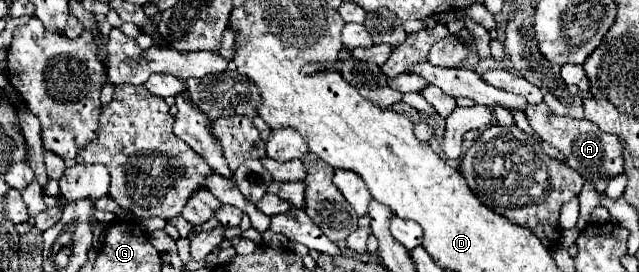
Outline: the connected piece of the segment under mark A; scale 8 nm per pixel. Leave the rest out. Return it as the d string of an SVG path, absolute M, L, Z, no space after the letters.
M545 103L527 105L525 117L543 141L565 153L567 165L577 169L579 173L609 173L611 177L617 177L623 171L623 145L619 137L601 131L593 121L553 115Z

